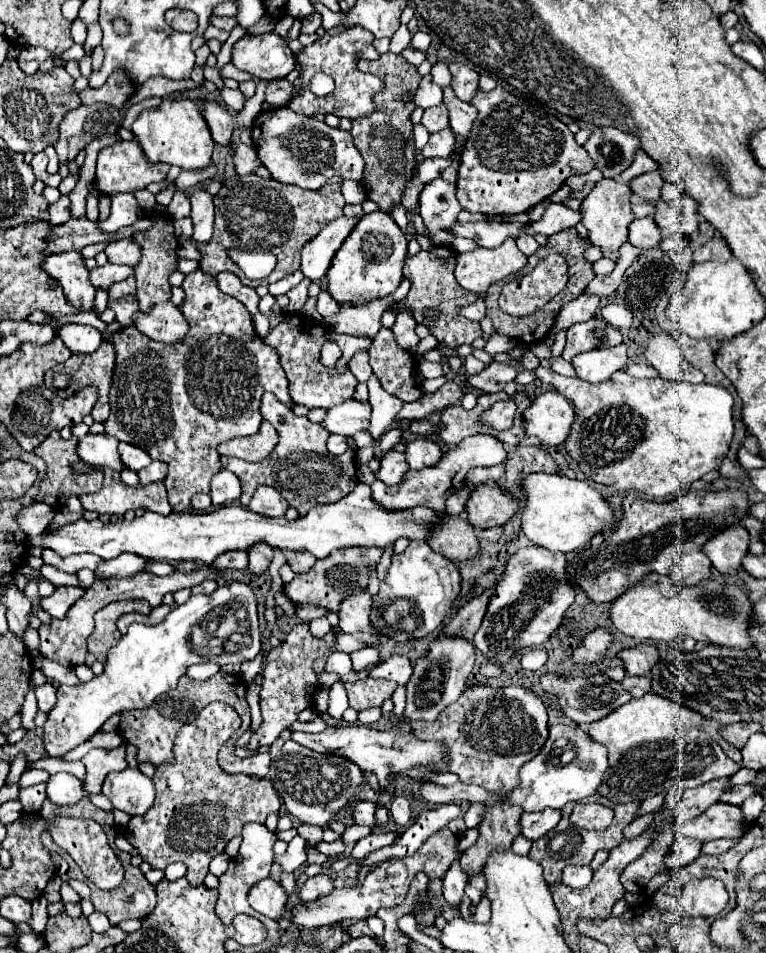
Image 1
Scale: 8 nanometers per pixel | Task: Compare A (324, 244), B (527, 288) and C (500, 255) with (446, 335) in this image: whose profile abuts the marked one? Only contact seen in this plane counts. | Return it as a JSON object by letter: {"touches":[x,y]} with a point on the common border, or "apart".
{"A":"apart","B":"apart","C":{"touches":[458,282]}}

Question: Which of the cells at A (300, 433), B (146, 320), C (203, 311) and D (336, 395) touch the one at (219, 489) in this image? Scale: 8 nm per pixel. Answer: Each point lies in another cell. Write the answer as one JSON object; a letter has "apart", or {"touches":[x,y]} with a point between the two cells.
{"A":{"touches":[237,478]},"B":"apart","C":{"touches":[211,479]},"D":"apart"}

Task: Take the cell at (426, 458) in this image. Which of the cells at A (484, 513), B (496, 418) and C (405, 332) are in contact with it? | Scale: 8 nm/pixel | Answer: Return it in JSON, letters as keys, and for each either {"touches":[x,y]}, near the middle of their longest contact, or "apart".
{"A":"apart","B":"apart","C":"apart"}

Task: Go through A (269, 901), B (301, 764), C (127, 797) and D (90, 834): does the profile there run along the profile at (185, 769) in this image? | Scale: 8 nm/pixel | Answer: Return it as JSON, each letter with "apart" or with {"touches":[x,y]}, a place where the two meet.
{"A":"apart","B":{"touches":[275,789]},"C":{"touches":[153,801]},"D":"apart"}

